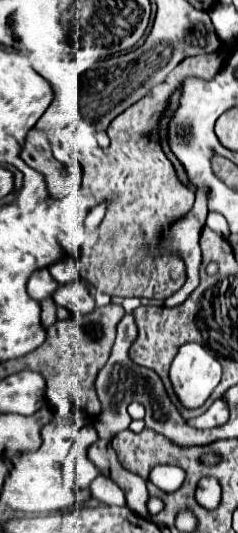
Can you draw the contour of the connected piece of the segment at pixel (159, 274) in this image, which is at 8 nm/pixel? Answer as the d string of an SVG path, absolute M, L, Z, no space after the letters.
M219 53L203 54L203 56L193 56L193 58L183 60L167 76L165 82L151 88L151 92L145 94L145 98L137 100L123 114L119 114L115 118L115 122L109 124L107 134L111 138L111 146L105 150L101 150L101 148L97 150L95 160L89 162L89 170L85 170L85 178L81 184L81 196L83 196L83 204L87 210L91 210L103 202L107 204L107 212L105 212L103 222L91 234L89 244L83 244L83 254L81 254L81 256L87 256L83 262L81 276L91 286L95 286L95 290L120 297L169 298L173 294L173 290L179 290L185 284L185 264L183 264L181 254L177 250L163 248L161 242L165 236L163 232L167 232L175 222L185 218L189 214L189 210L193 208L195 188L185 188L177 180L171 162L161 152L159 136L157 136L157 116L165 110L169 96L179 88L181 80L185 76L199 76L203 80L213 80L222 61Z

